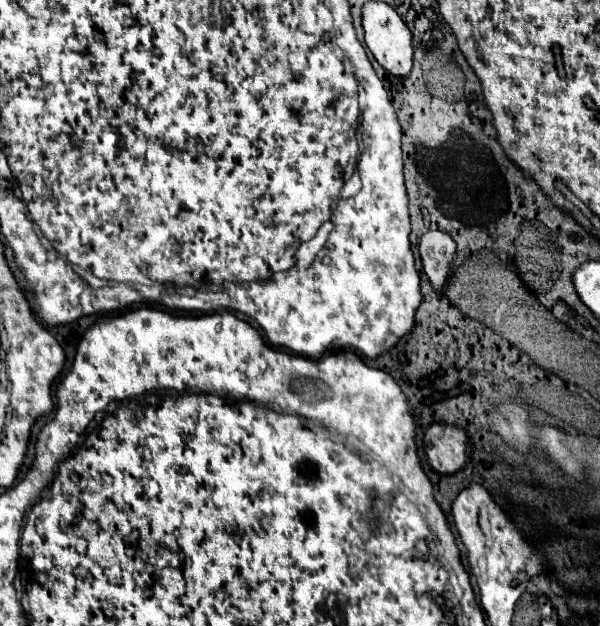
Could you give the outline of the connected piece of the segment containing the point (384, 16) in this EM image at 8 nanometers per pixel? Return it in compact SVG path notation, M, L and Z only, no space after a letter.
M368 2L362 10L362 26L366 32L366 46L370 48L376 62L388 74L398 78L408 78L412 70L412 32L398 16L398 12L384 2Z

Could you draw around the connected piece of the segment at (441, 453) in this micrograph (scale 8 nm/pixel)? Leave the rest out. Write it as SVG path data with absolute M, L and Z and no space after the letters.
M432 424L424 434L424 450L430 466L440 474L458 472L466 460L468 434L454 424Z

